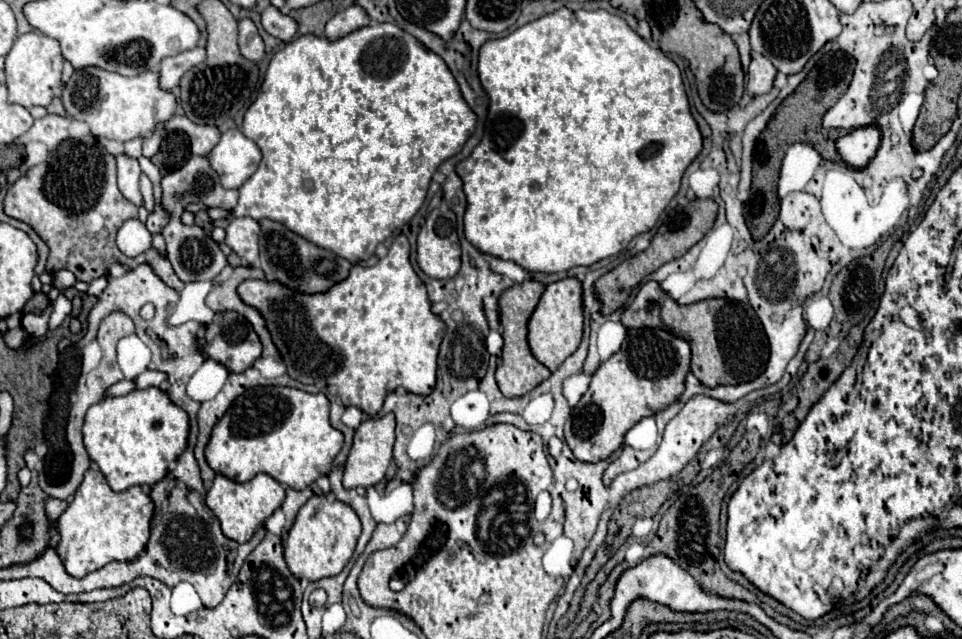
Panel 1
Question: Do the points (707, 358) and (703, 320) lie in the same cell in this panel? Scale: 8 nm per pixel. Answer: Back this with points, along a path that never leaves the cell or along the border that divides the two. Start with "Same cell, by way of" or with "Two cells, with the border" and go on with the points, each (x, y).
Same cell, by way of (707, 339)

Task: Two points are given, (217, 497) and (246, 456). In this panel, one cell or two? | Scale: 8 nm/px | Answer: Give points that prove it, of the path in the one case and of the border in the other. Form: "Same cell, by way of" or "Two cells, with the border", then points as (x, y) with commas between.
Two cells, with the border (217, 475), (222, 474), (222, 476), (234, 480), (234, 482), (242, 483), (252, 480), (256, 474), (264, 473), (278, 481)

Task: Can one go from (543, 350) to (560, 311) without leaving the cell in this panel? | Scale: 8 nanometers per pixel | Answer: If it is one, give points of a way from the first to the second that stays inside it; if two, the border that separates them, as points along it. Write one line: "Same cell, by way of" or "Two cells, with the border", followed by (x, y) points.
Same cell, by way of (555, 332)

